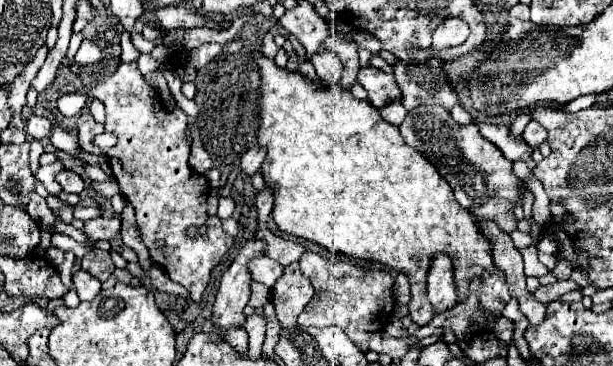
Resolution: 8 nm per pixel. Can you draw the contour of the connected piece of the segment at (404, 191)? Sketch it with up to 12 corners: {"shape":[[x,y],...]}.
{"shape":[[252,53],[279,231],[411,281],[491,245],[379,109]]}

